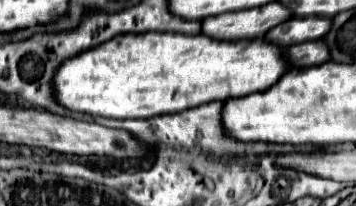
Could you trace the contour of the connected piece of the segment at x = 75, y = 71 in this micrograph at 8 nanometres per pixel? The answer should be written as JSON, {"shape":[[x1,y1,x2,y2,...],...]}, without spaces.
{"shape":[[122,33,114,39,82,51,60,63,52,79,54,101,68,111,98,115,106,119,150,119,154,115,178,113,198,107,208,101,224,101,268,89,288,65,282,59,282,49,266,43,266,39,244,39,242,43,222,43,206,35,178,33]]}

